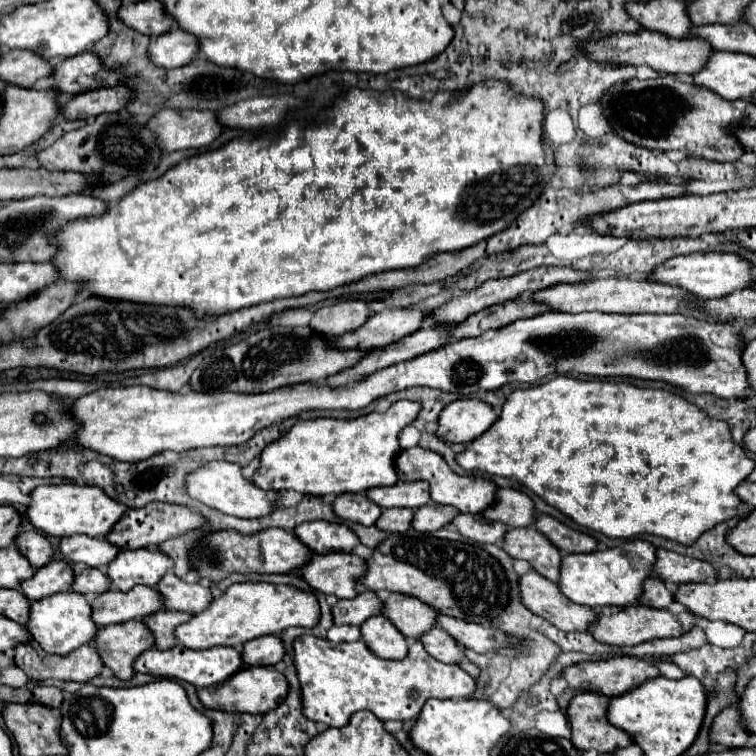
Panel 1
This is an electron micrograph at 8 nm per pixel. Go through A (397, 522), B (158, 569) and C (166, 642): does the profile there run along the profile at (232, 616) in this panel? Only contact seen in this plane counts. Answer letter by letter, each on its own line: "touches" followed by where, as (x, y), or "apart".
A: apart
B: apart
C: touches (178, 626)

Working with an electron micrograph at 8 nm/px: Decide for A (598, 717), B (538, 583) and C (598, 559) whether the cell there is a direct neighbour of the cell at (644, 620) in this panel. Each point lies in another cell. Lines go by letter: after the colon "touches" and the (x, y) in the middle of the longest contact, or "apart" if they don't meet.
A: apart
B: touches (595, 621)
C: touches (618, 606)

